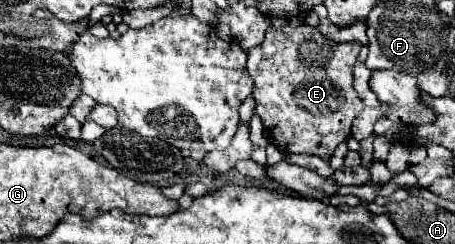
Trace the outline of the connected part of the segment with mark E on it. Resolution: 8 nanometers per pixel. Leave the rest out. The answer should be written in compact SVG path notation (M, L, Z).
M268 27L264 43L248 49L248 73L254 79L254 101L256 113L268 129L270 141L288 151L316 155L320 159L330 159L340 141L350 137L350 127L356 115L364 109L362 99L352 87L354 63L360 53L360 43L334 43L326 39L316 27Z

